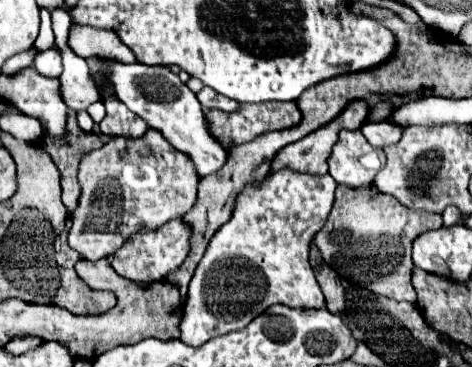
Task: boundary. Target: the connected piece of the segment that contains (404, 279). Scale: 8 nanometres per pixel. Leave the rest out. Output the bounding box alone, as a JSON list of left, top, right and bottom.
[314,185,442,301]

